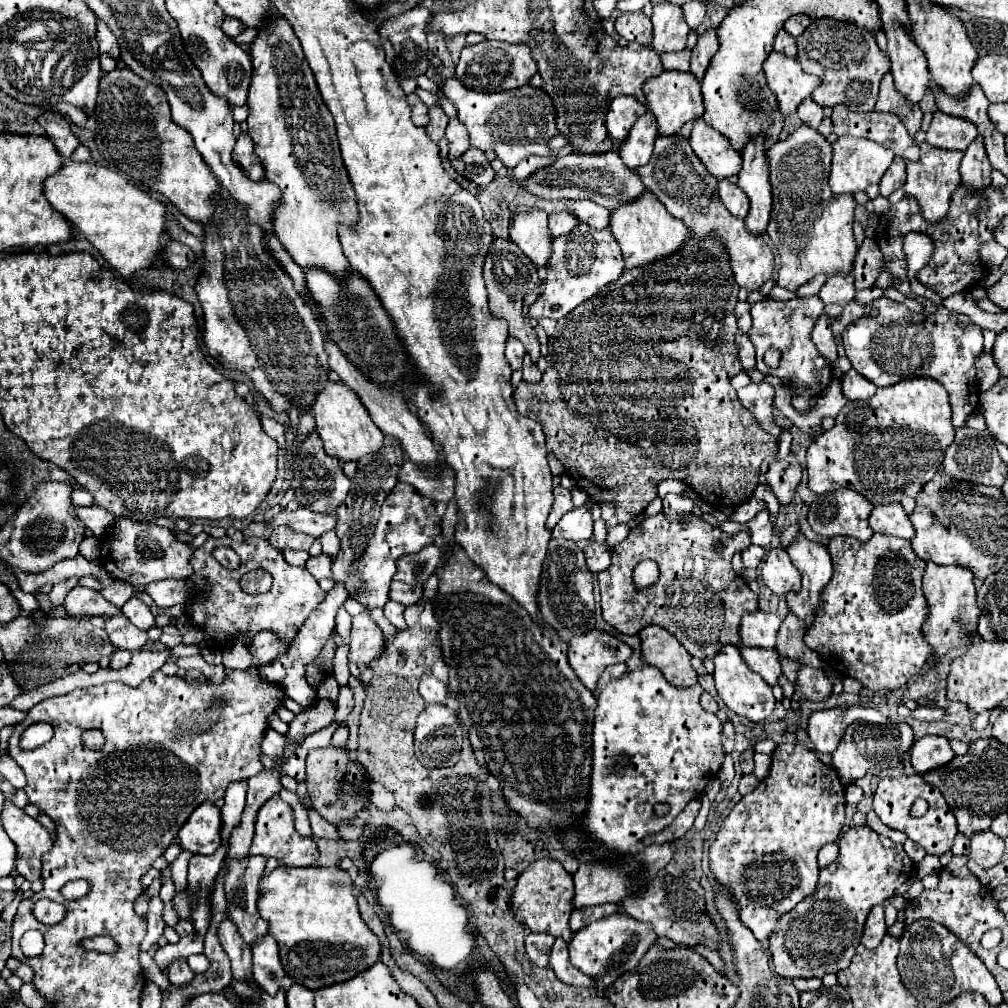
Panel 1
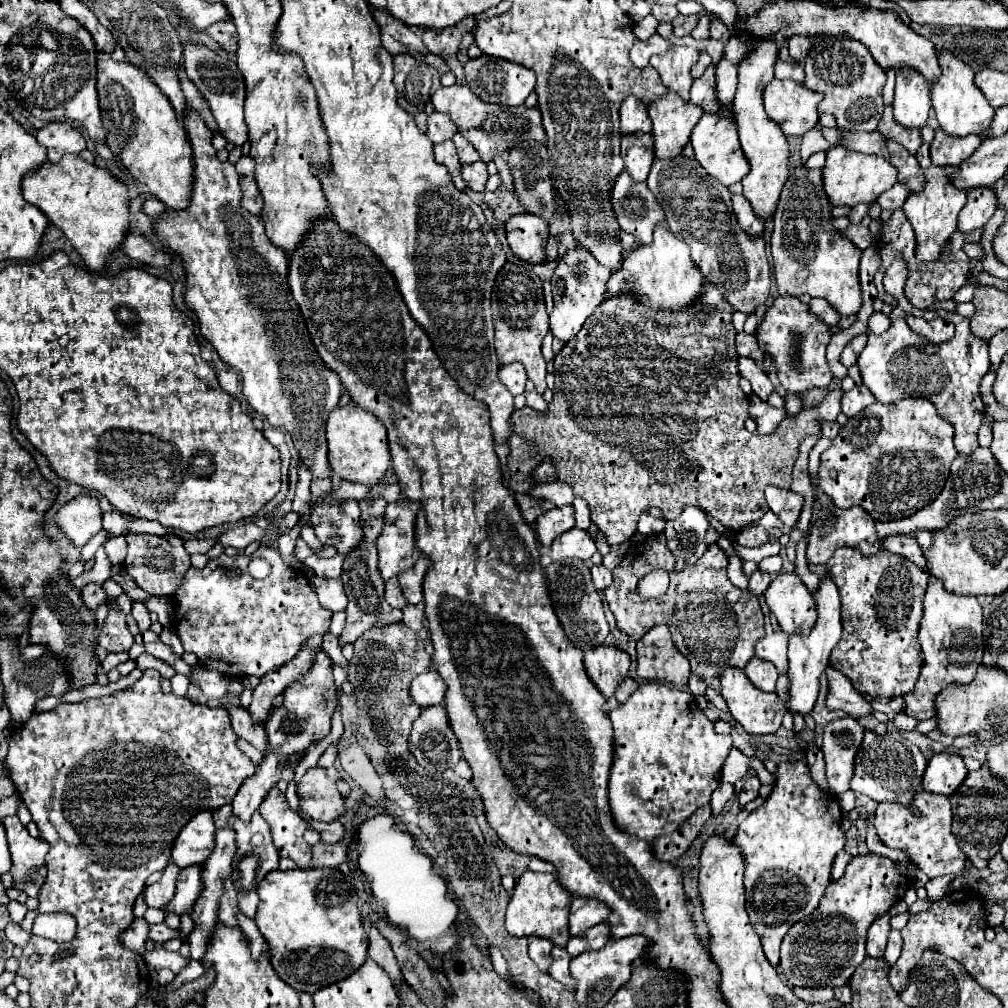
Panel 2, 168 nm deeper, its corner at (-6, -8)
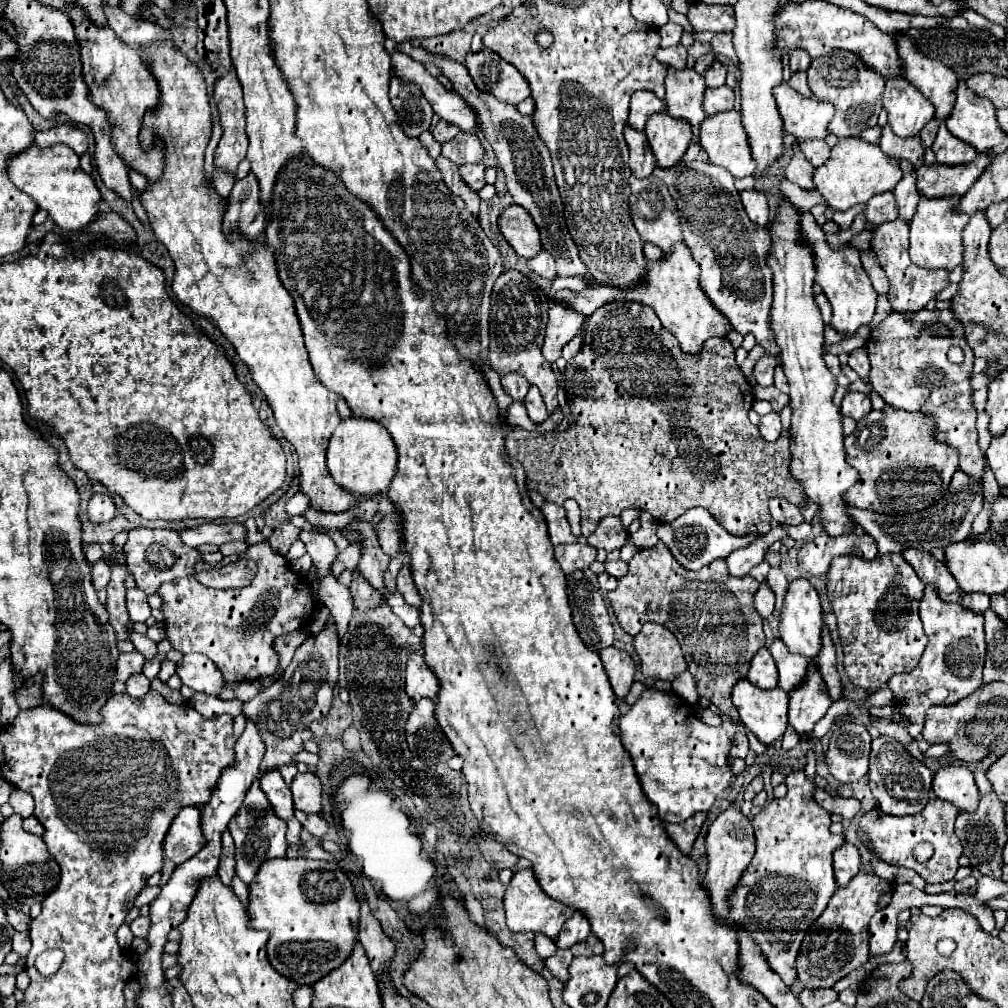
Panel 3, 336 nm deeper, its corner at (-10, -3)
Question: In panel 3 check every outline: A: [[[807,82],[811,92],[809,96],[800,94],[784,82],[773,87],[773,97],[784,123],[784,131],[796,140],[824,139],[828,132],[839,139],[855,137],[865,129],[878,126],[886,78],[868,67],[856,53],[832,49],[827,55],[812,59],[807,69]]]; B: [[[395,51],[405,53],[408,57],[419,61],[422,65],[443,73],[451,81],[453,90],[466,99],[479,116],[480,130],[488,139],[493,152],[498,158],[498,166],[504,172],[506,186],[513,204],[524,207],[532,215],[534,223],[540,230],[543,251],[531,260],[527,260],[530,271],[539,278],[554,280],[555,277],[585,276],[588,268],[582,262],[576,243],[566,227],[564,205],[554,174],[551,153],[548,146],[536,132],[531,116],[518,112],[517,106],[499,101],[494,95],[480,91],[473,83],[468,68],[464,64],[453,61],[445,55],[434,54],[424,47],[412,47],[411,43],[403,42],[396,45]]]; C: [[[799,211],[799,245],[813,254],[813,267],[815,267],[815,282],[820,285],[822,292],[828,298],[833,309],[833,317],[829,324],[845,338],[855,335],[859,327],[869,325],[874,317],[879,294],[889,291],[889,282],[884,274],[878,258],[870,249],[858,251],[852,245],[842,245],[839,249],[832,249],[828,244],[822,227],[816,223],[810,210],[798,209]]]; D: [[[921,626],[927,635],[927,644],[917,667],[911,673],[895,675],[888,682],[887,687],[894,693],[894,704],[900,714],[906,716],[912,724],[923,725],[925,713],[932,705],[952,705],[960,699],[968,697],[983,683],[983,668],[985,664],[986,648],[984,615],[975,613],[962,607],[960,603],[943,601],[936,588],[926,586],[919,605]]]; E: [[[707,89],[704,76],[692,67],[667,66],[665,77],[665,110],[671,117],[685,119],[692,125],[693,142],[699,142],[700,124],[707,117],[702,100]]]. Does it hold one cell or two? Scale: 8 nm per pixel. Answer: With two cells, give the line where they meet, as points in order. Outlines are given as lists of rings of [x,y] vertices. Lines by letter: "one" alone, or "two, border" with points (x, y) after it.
A: two, border (811, 95), (820, 100), (828, 101), (834, 108), (834, 114), (827, 125), (827, 132)
B: two, border (543, 249), (554, 259), (555, 272), (557, 274)
C: two, border (861, 252), (859, 254), (862, 268), (867, 274), (871, 286), (879, 293)
D: one
E: one

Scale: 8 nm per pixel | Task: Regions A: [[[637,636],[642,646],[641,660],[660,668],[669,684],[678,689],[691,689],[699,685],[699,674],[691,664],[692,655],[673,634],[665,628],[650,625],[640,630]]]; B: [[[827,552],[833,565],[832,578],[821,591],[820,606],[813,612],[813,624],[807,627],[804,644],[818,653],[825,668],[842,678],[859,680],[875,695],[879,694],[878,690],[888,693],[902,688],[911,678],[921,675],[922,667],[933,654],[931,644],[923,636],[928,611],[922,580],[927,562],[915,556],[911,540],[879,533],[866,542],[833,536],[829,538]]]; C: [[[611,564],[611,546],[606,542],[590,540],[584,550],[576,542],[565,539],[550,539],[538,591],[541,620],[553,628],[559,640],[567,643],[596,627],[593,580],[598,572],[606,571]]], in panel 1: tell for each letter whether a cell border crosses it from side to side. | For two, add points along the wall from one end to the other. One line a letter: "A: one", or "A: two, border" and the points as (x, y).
A: one
B: one
C: two, border (583, 550), (586, 566), (594, 576)

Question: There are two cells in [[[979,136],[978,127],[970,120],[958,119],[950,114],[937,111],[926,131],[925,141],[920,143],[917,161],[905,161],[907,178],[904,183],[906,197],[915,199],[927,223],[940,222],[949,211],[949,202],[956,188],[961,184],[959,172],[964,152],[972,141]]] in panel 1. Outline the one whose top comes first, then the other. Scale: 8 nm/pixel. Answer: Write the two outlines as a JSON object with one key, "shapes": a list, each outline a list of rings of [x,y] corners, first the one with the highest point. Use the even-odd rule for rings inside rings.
{"shapes":[[[[937,111],[933,114],[930,127],[926,131],[925,141],[938,149],[965,152],[978,136],[978,127],[970,123],[970,120],[958,119]]],[[[926,141],[919,145],[920,155],[917,161],[905,161],[907,178],[904,183],[906,197],[915,199],[927,223],[940,222],[949,211],[949,202],[956,188],[961,184],[959,172],[964,152],[947,151],[944,148],[931,147]]]]}

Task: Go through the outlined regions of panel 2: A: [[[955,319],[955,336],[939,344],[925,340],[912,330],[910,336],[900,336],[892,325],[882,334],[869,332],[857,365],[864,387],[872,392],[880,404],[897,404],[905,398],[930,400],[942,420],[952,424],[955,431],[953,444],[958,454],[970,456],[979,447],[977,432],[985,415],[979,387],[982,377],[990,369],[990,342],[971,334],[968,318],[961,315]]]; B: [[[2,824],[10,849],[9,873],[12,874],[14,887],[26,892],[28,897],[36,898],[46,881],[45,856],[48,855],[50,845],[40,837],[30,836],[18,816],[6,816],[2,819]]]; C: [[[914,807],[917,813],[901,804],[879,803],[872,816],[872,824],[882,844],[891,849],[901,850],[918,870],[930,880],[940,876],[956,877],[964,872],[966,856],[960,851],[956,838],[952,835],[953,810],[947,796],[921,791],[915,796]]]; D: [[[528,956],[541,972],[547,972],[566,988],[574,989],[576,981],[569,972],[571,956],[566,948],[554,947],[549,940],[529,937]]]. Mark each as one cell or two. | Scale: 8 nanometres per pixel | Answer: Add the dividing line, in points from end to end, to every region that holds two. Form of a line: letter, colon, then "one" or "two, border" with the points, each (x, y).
A: one
B: one
C: one
D: two, border (555, 947), (549, 952), (550, 963), (547, 967), (547, 973)

